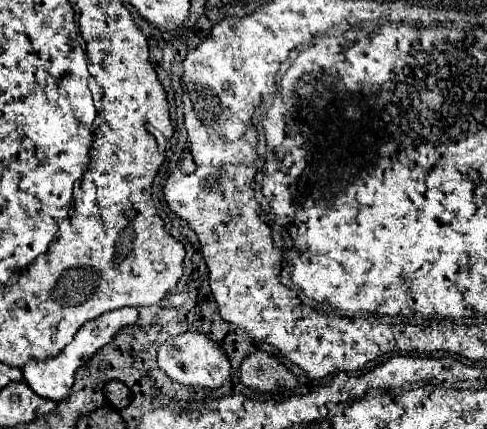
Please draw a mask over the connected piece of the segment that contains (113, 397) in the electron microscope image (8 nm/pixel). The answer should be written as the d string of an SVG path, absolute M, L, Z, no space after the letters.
M112 380L110 384L106 384L106 398L116 410L122 410L130 404L130 390L126 386L122 386L122 382Z

